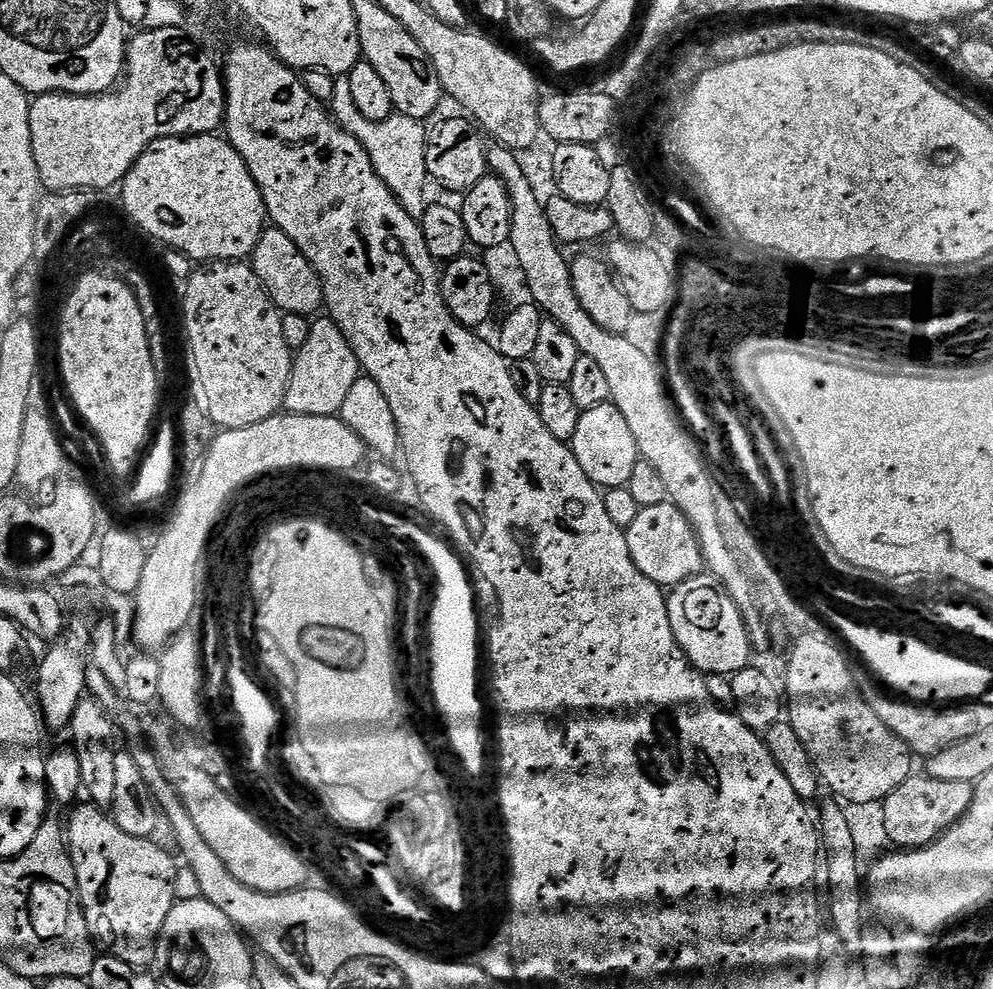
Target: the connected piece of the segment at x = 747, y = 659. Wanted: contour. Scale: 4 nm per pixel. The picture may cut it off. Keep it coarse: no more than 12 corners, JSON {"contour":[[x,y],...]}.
{"contour":[[715,576],[667,597],[674,638],[697,672],[753,663],[742,614]]}

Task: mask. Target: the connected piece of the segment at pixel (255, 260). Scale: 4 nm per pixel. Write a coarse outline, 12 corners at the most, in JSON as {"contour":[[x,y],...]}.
{"contour":[[274,226],[250,257],[283,313],[323,307],[317,272]]}

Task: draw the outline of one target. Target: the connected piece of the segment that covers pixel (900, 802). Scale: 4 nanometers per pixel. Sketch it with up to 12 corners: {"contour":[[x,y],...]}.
{"contour":[[909,776],[883,800],[888,844],[932,844],[968,813],[970,782]]}

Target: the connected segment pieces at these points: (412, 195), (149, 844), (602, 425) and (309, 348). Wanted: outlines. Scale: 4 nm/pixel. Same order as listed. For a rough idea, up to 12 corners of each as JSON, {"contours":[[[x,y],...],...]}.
{"contours":[[[336,77],[330,112],[404,208],[425,212],[428,128],[370,121]],[[105,809],[66,819],[86,926],[136,969],[156,959],[177,857]],[[611,402],[581,411],[570,447],[601,490],[628,485],[640,451]],[[331,318],[295,349],[284,408],[336,416],[362,369]]]}

